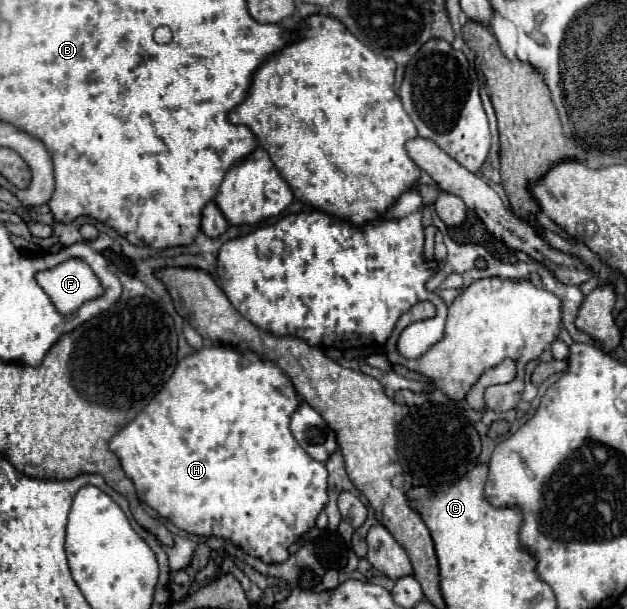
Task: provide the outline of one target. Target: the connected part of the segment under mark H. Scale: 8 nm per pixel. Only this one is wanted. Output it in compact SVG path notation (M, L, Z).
M226 346L200 348L200 350L192 352L190 356L182 358L178 362L174 374L170 376L170 380L158 392L158 396L154 396L154 400L150 400L150 404L142 412L138 412L138 416L128 426L124 426L120 432L114 434L114 438L110 440L110 450L118 456L126 476L134 482L140 502L146 502L162 518L170 520L176 528L180 528L184 532L190 532L190 534L196 534L196 536L224 538L224 540L232 542L234 546L238 546L242 552L252 554L254 558L260 558L268 564L282 564L284 560L290 558L288 548L294 542L298 542L308 530L312 530L316 526L318 514L326 508L328 472L326 472L326 466L322 462L312 460L300 448L300 444L294 440L294 436L290 432L290 418L302 402L296 388L294 388L294 384L292 384L292 380L284 372L282 372L282 376L258 376L258 368L254 368L254 360L258 360L258 364L270 364L270 368L278 368L274 362L262 360L254 352L238 352L238 350L226 348Z

